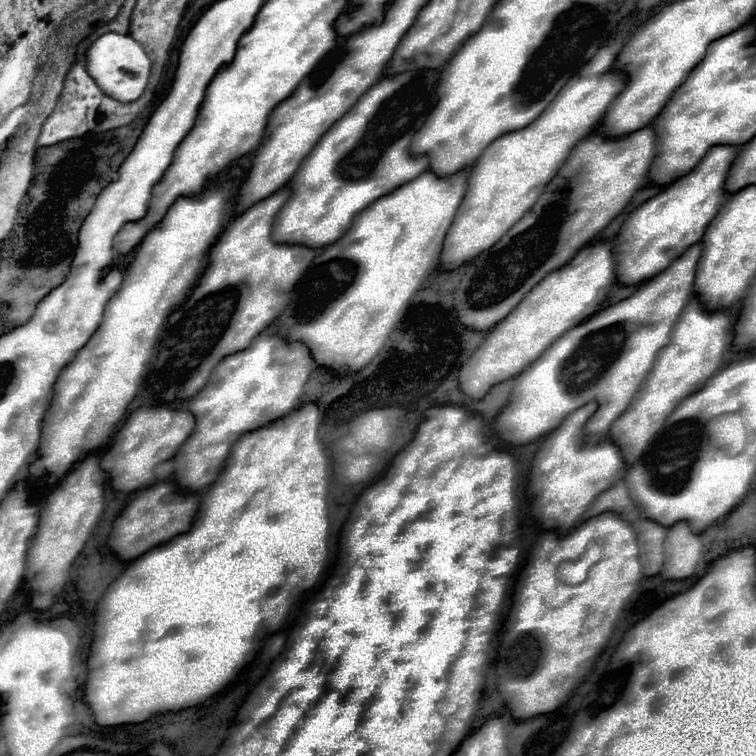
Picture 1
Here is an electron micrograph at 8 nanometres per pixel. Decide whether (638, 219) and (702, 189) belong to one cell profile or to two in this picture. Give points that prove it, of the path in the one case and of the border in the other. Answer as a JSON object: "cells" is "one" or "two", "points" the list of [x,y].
{"cells":"one","points":[[656,228]]}

